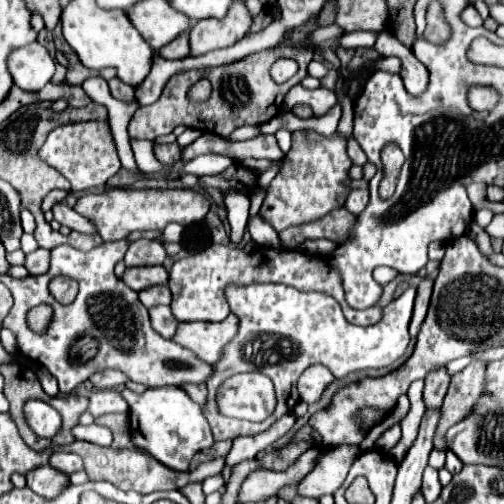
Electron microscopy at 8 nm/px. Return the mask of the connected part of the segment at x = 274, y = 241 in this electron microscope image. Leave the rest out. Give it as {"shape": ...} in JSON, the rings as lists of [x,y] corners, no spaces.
{"shape":[[[259,216],[250,217],[247,224],[247,229],[251,232],[251,238],[259,244],[259,246],[271,246],[271,248],[281,248],[279,236],[277,232],[263,222]]]}

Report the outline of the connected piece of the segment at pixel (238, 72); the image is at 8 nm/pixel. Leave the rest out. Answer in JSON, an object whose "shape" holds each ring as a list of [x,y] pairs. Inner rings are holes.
{"shape":[[[279,44],[279,46],[273,48],[273,50],[265,50],[265,52],[259,52],[259,54],[251,54],[251,56],[247,56],[247,58],[243,58],[243,60],[233,62],[233,64],[209,68],[209,76],[207,76],[203,70],[191,70],[191,72],[175,74],[175,76],[167,82],[161,98],[159,98],[155,104],[151,104],[151,106],[139,106],[139,110],[133,114],[133,118],[131,118],[131,122],[129,122],[129,136],[131,136],[133,140],[155,140],[157,136],[171,134],[175,126],[183,124],[183,126],[191,126],[191,128],[197,128],[197,130],[203,130],[203,132],[205,132],[205,130],[215,132],[215,134],[219,134],[221,138],[229,140],[231,132],[237,130],[239,126],[243,126],[243,124],[263,124],[263,122],[271,120],[273,116],[277,116],[277,112],[281,110],[281,104],[283,104],[283,96],[289,92],[289,88],[293,88],[295,84],[299,84],[299,82],[307,76],[307,66],[309,66],[311,58],[313,58],[313,52],[309,52],[309,50],[291,50],[291,48],[283,46],[283,44]],[[277,58],[293,58],[293,60],[299,62],[299,72],[297,72],[289,82],[285,82],[285,84],[277,84],[277,82],[271,78],[271,74],[269,74],[269,70],[271,70],[271,66],[273,66],[273,62],[275,62]],[[203,76],[207,76],[209,82],[213,84],[211,98],[209,98],[209,102],[205,102],[205,104],[191,104],[191,102],[187,100],[187,90],[189,90],[191,84],[195,84],[195,82],[197,82],[199,78],[203,78]]]}

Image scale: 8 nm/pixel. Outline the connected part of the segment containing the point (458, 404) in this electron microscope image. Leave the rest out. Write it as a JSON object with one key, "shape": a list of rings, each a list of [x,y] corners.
{"shape":[[[471,362],[463,372],[451,378],[447,396],[441,406],[441,420],[435,430],[437,450],[447,450],[447,442],[443,440],[443,434],[447,432],[447,428],[463,420],[463,416],[471,414],[471,408],[475,408],[479,396],[483,396],[483,390],[487,390],[485,370],[487,370],[485,362]]]}

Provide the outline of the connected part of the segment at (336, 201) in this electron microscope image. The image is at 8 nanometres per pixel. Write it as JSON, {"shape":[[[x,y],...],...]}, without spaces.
{"shape":[[[315,130],[293,132],[293,148],[285,156],[283,168],[267,188],[259,216],[263,216],[263,220],[267,220],[277,232],[323,218],[345,204],[351,190],[345,182],[351,180],[349,168],[352,165],[351,158],[347,156],[347,140],[339,132],[333,132],[331,136],[323,136]]]}

